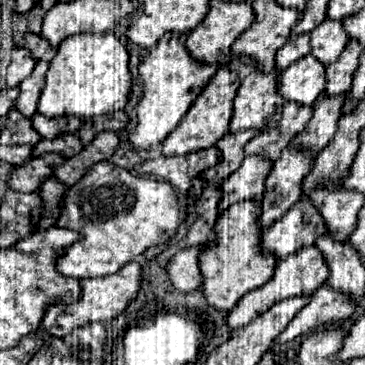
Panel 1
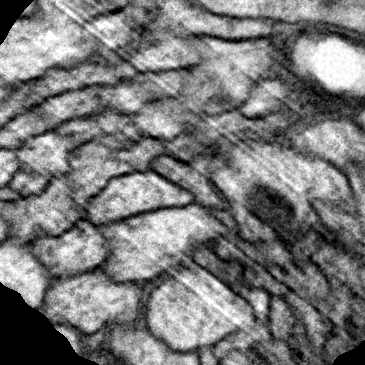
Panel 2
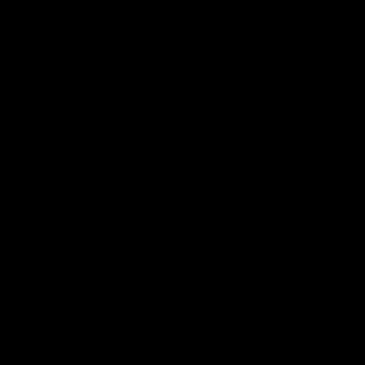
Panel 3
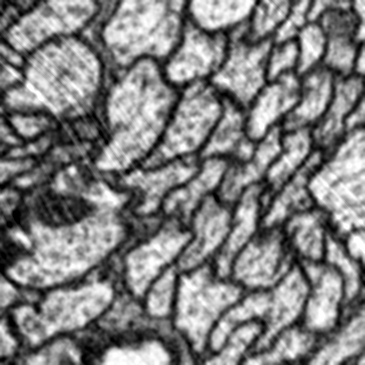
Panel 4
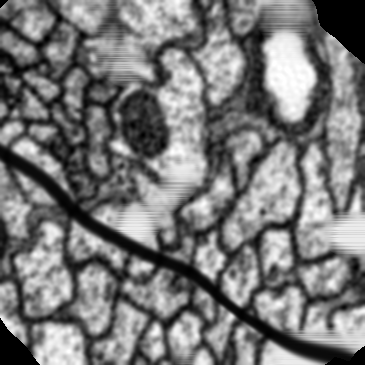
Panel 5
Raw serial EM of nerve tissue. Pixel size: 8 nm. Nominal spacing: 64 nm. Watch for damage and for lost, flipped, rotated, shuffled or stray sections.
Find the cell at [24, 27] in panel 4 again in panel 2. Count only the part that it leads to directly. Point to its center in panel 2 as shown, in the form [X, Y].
[148, 356]

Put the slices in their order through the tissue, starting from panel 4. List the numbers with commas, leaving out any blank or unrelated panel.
4, 2, 1, 5

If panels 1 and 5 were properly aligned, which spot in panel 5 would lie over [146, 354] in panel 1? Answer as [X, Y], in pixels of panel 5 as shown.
[284, 47]

